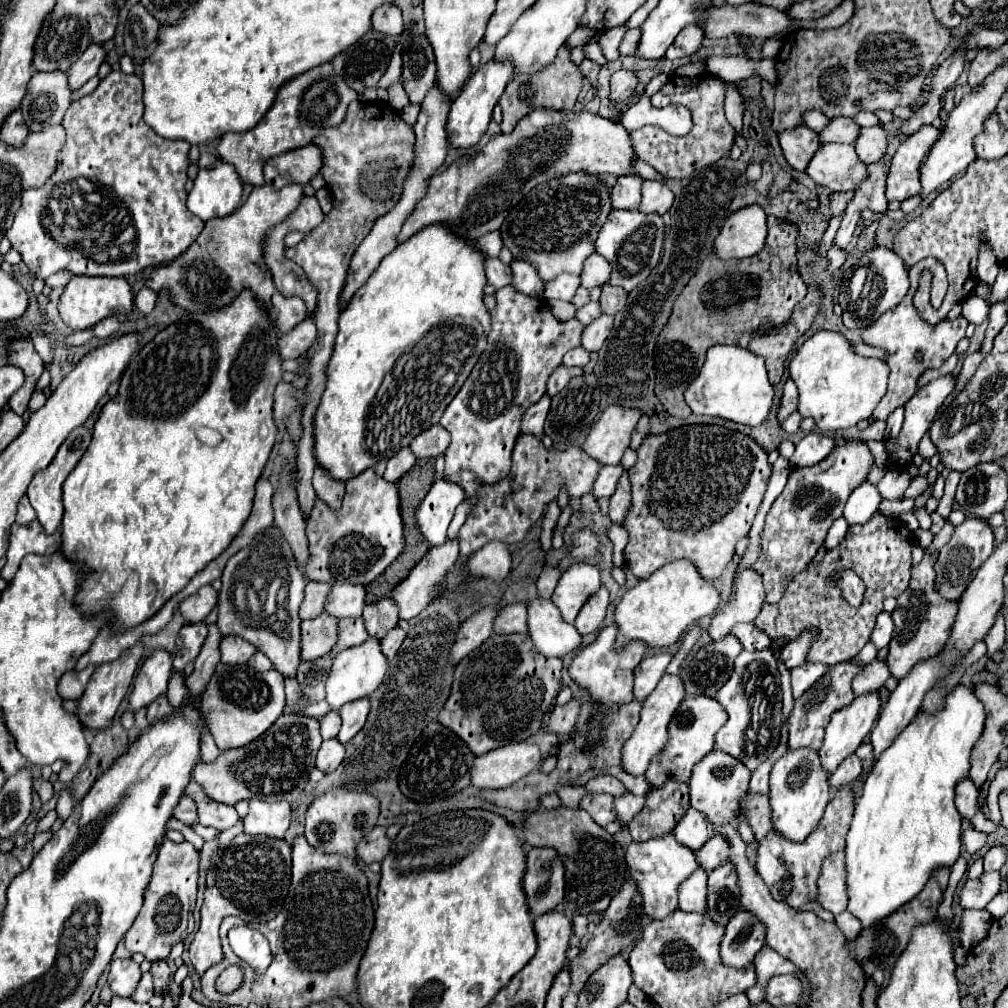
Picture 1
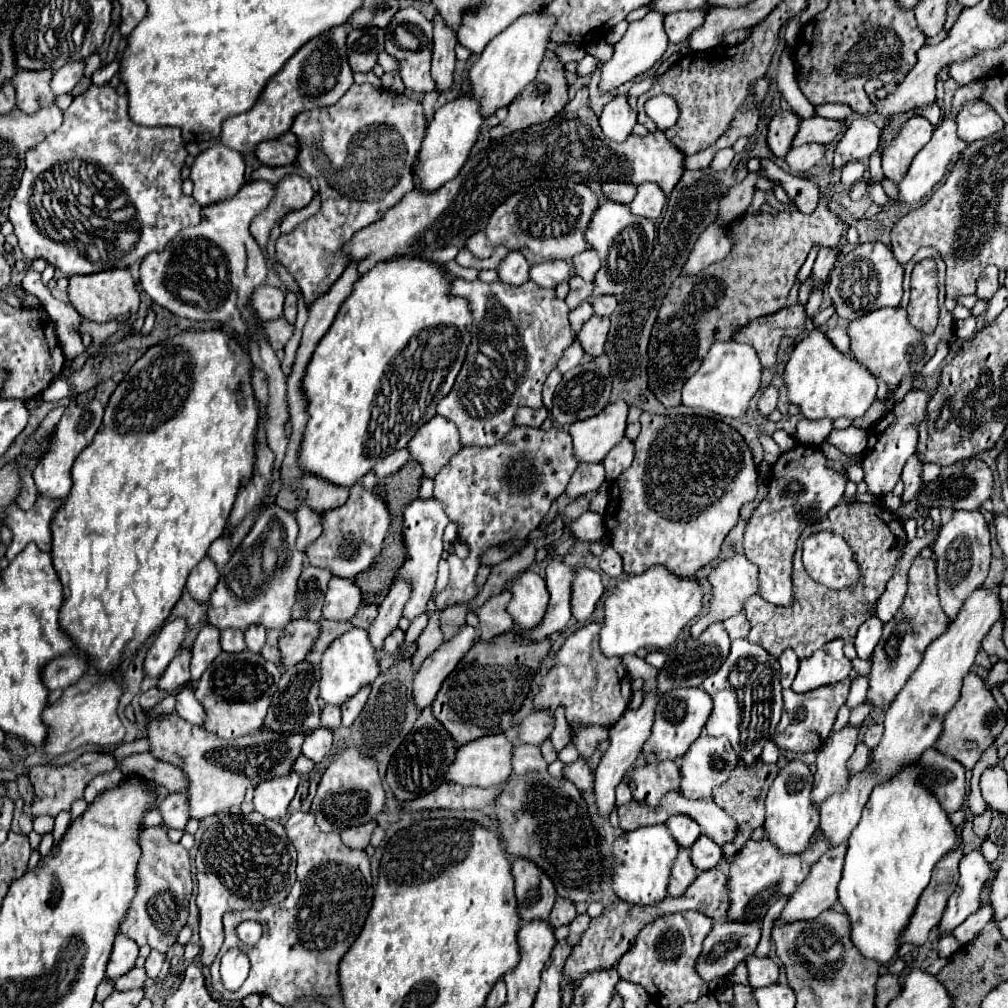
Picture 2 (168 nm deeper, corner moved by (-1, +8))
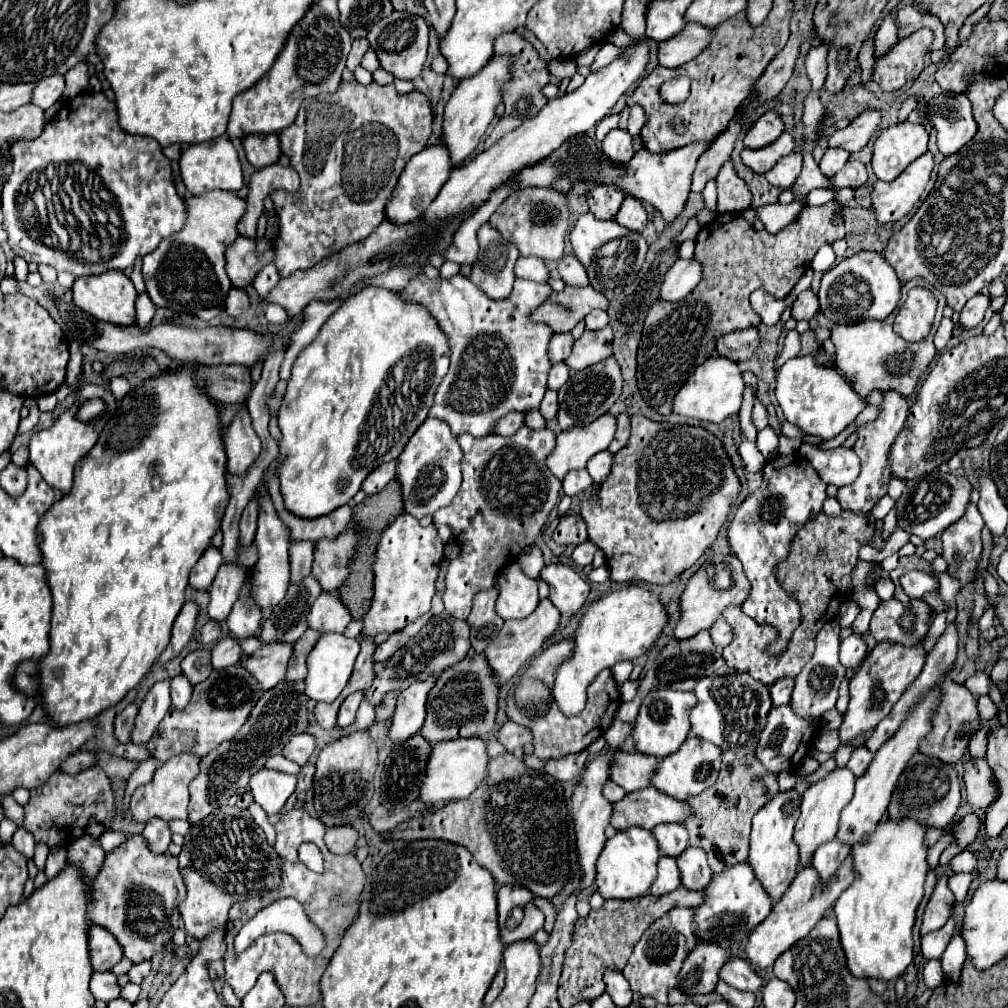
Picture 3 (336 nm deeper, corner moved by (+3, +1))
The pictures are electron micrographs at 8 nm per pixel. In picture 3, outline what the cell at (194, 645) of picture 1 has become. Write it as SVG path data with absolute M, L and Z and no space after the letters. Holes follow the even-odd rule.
M169 680L157 682L149 690L143 706L139 708L139 714L135 718L135 726L131 730L131 742L133 744L147 744L149 738L155 734L161 718L167 714L169 708L171 708Z

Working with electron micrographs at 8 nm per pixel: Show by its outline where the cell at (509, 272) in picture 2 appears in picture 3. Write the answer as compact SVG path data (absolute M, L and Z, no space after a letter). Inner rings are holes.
M489 222L481 226L477 238L479 238L479 254L477 262L473 262L469 280L477 284L477 288L483 290L489 298L503 300L513 290L515 282L513 266L519 258L519 252Z

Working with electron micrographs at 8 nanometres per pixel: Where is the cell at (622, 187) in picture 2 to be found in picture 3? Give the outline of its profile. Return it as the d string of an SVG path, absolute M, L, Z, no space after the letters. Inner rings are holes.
M599 184L589 192L589 212L597 220L611 220L619 212L623 198L625 196L617 186Z

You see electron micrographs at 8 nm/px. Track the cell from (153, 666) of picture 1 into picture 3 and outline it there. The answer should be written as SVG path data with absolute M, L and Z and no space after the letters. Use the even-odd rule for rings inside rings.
M187 600L173 624L173 632L171 632L171 642L167 646L167 650L161 654L161 662L167 662L169 658L177 656L185 646L187 642L191 640L193 636L193 630L195 630L195 624L197 624L197 614L199 614L199 606L193 602L193 600Z

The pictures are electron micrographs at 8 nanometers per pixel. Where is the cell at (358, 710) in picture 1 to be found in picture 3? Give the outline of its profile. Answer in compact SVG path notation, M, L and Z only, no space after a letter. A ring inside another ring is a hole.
M353 692L353 694L349 694L349 696L343 700L343 704L341 704L341 708L339 708L339 716L337 716L337 724L339 724L341 728L343 728L343 726L349 726L349 724L355 720L355 714L357 714L357 708L359 708L361 700L363 700L363 692Z

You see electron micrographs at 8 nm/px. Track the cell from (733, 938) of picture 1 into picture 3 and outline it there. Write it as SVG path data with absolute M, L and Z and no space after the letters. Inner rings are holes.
M699 942L691 952L689 958L681 966L681 974L677 974L677 988L683 994L709 994L715 992L719 970L729 960L729 950L721 948L719 944Z

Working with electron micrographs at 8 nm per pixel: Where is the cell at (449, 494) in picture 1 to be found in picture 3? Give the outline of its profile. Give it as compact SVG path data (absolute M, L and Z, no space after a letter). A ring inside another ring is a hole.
M401 514L379 538L373 560L373 598L369 612L363 616L361 638L379 632L397 632L431 608L435 578L443 560L443 542L435 526L421 526L417 518Z

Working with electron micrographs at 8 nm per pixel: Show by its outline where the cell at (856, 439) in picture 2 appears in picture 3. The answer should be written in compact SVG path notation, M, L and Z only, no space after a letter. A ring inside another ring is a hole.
M803 444L798 453L809 460L809 463L827 484L847 486L859 474L859 458L853 452L853 448L839 446L839 448L823 452L814 445Z

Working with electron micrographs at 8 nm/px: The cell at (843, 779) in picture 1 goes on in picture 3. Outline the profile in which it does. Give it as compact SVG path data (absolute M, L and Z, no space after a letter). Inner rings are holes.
M861 746L861 748L857 748L857 750L851 754L851 760L849 760L847 768L859 778L859 776L865 774L865 770L869 768L869 758L873 758L873 754L871 754L865 746Z

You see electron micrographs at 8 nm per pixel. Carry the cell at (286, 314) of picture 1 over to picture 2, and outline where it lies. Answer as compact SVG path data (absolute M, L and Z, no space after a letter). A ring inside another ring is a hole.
M261 285L253 291L251 307L265 321L279 319L283 315L283 291L277 287Z

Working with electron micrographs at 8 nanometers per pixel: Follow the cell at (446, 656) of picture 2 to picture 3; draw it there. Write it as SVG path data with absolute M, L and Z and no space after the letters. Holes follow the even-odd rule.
M427 678L425 682L415 682L401 692L397 698L397 708L391 718L391 728L389 728L389 738L391 742L405 742L413 734L417 734L425 722L425 700L429 690L435 686L437 678Z

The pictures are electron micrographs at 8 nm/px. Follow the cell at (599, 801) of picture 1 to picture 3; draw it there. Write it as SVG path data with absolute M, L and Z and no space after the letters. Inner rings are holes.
M581 750L581 754L569 754L569 758L549 758L543 766L547 774L551 774L555 780L573 780L575 776L581 774L585 760L589 752Z

